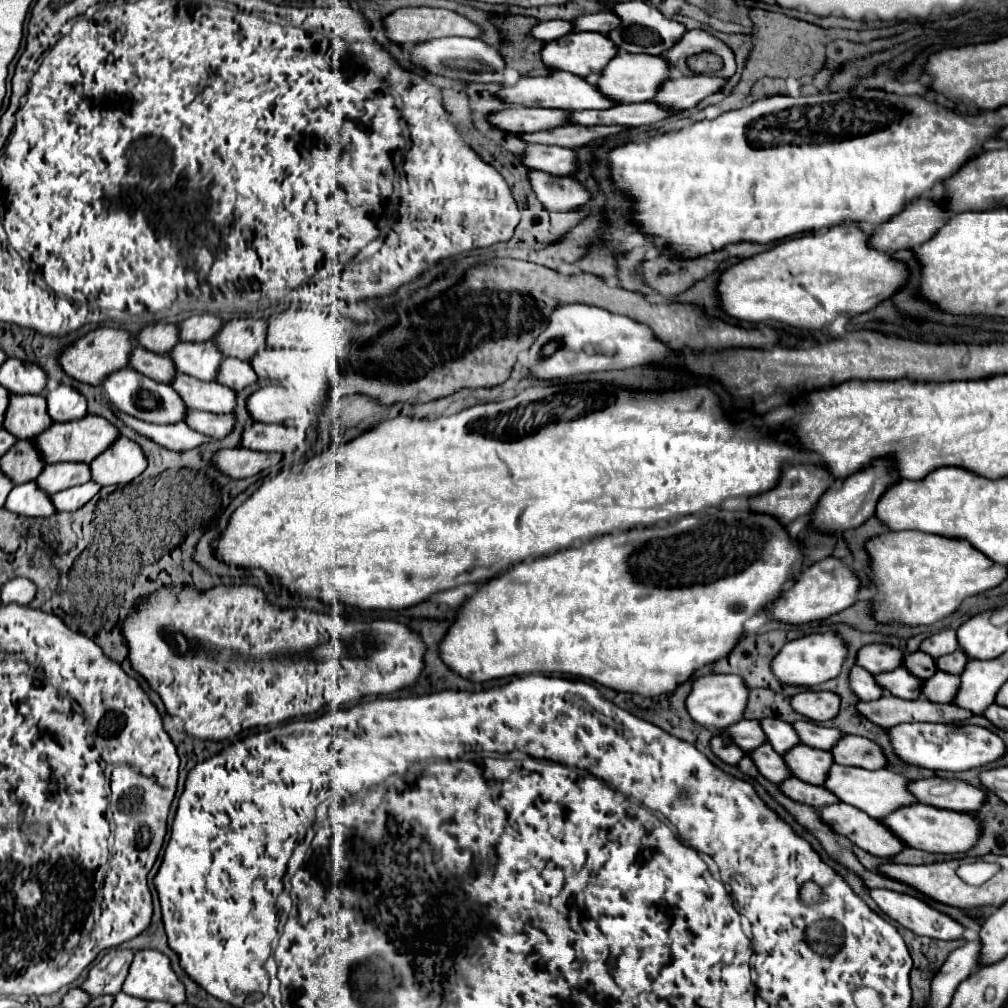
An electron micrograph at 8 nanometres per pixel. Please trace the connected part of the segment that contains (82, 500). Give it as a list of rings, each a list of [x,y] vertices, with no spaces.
[[[86,482],[86,484],[52,494],[52,502],[58,508],[58,512],[72,512],[72,510],[78,510],[84,504],[88,504],[100,492],[100,488],[102,488],[100,484]]]

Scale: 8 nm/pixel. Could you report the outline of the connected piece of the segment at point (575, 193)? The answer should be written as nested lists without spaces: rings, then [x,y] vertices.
[[[532,172],[530,182],[538,200],[548,210],[576,210],[588,204],[588,200],[592,198],[588,188],[574,176],[550,176],[548,172]]]

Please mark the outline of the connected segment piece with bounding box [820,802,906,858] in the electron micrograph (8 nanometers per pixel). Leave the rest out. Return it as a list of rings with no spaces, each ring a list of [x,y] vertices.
[[[832,804],[828,808],[820,810],[822,820],[826,820],[828,826],[832,826],[838,834],[846,836],[850,842],[854,842],[858,848],[880,856],[880,858],[892,858],[900,850],[906,848],[890,828],[880,824],[880,820],[874,820],[866,816],[862,810],[848,806],[848,804]]]

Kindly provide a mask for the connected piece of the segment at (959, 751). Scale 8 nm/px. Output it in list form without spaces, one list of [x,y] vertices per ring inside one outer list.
[[[898,724],[890,728],[890,738],[894,752],[908,764],[916,764],[932,770],[972,770],[988,766],[1006,756],[1004,740],[982,726],[956,726],[956,724]]]

